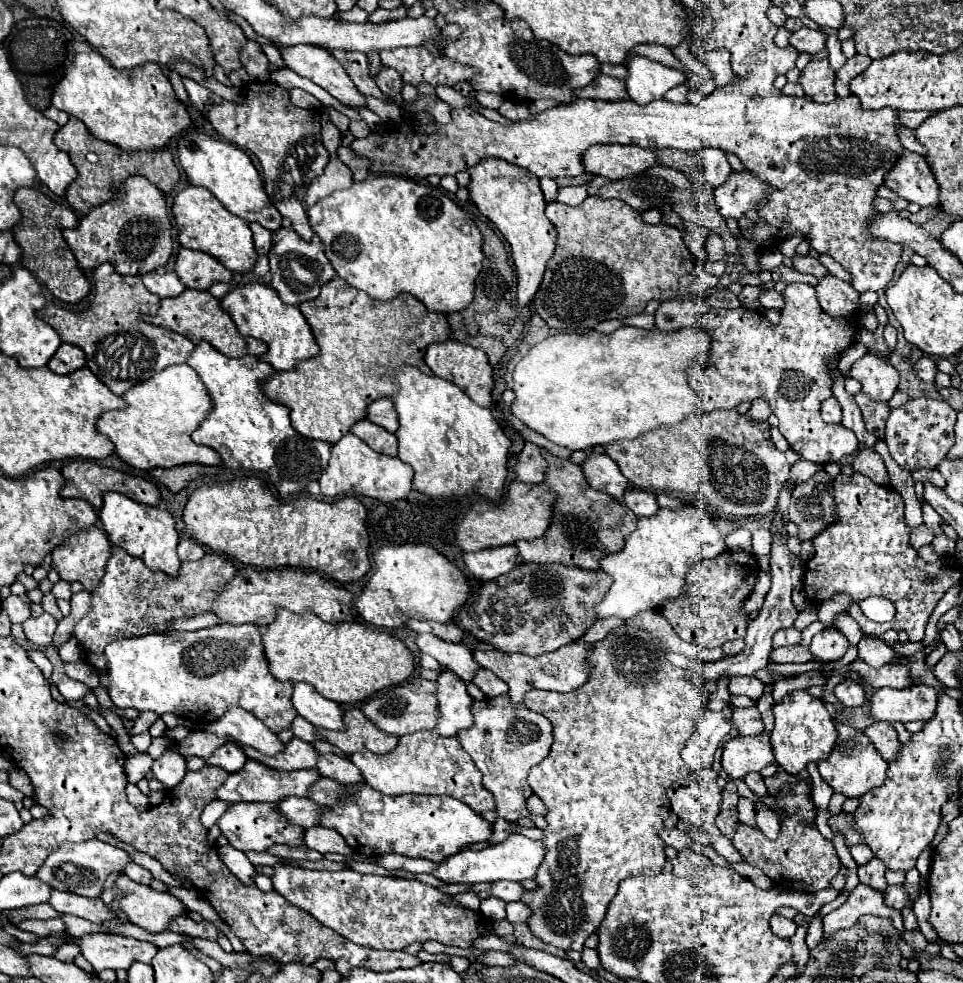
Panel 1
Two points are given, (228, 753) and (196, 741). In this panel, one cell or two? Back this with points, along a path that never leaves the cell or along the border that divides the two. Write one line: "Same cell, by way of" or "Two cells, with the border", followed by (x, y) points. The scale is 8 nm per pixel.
Two cells, with the border (206, 759), (209, 758), (210, 755), (213, 755), (213, 752), (217, 748), (219, 748), (219, 746), (222, 746), (223, 744), (233, 741)

